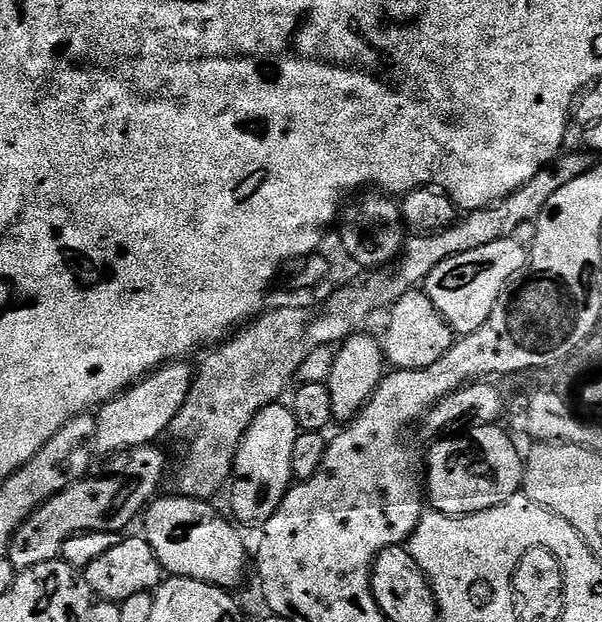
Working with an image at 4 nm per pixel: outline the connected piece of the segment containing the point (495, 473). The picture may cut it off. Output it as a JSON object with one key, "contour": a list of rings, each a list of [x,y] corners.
{"contour":[[[479,424],[466,434],[435,441],[424,472],[429,507],[444,515],[462,517],[506,503],[521,491],[525,461],[513,440],[496,424]]]}

